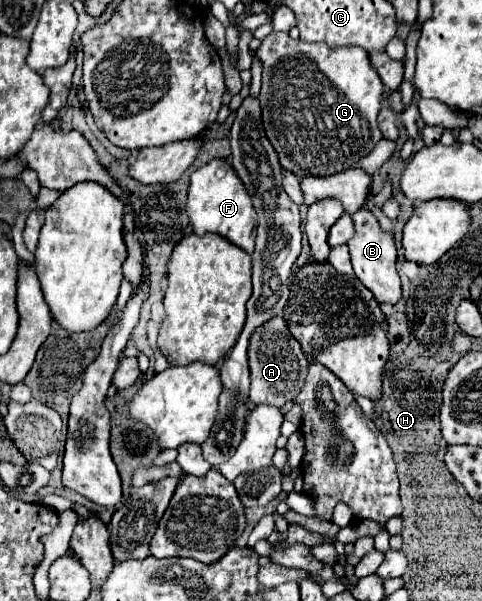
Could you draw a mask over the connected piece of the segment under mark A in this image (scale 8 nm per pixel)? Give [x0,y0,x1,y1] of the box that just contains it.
[249,317,309,409]

